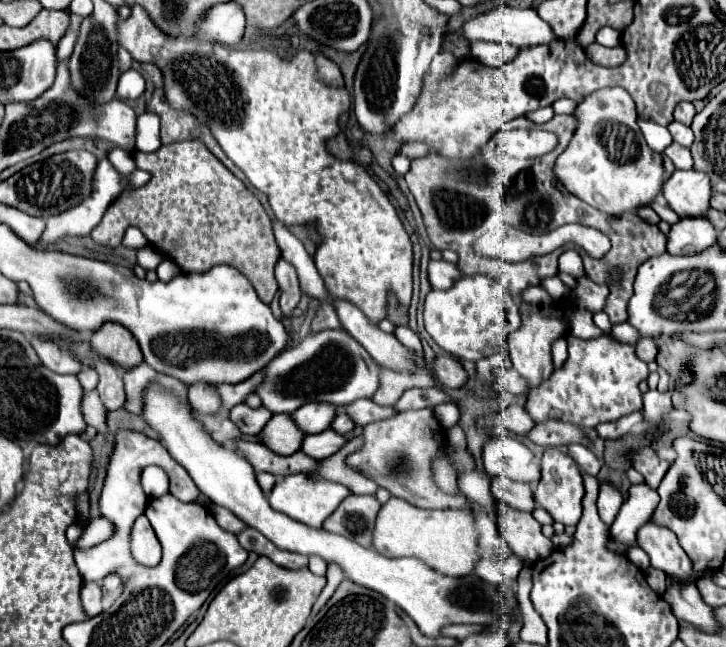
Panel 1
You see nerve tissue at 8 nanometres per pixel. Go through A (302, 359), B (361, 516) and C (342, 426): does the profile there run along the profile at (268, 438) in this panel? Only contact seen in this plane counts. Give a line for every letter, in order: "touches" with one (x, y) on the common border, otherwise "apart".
A: touches (282, 413)
B: apart
C: apart

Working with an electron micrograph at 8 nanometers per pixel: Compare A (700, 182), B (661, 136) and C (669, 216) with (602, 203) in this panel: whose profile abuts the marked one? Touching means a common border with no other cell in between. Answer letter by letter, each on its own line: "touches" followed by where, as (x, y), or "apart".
A: touches (662, 185)
B: touches (645, 138)
C: touches (653, 199)

